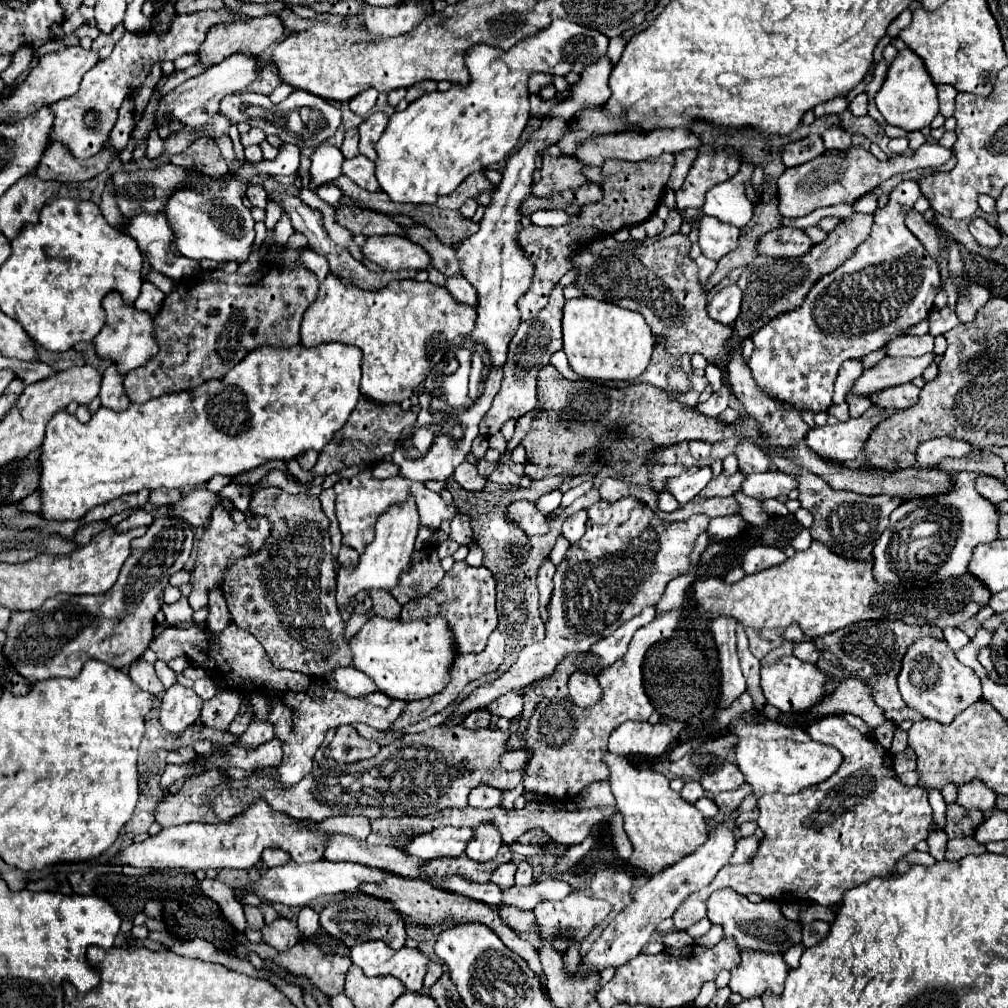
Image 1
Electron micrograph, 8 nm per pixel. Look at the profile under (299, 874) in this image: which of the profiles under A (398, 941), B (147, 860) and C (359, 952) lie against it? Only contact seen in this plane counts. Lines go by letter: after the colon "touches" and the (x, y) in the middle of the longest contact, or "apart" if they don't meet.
A: touches (350, 893)
B: touches (306, 862)
C: apart

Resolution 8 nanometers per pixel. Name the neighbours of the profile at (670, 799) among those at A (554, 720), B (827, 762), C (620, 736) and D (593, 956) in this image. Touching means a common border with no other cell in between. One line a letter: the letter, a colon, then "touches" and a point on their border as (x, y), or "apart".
A: touches (606, 765)
B: apart
C: touches (617, 755)
D: touches (680, 858)

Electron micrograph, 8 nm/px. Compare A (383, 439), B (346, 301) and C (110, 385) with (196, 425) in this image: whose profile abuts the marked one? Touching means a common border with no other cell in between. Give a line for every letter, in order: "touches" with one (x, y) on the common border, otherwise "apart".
A: touches (343, 425)
B: touches (343, 344)
C: touches (115, 410)

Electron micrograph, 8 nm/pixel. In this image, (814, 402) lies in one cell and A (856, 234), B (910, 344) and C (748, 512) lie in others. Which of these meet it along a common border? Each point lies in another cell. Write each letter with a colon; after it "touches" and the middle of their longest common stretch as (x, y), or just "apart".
A: touches (819, 279)
B: touches (893, 339)
C: apart

